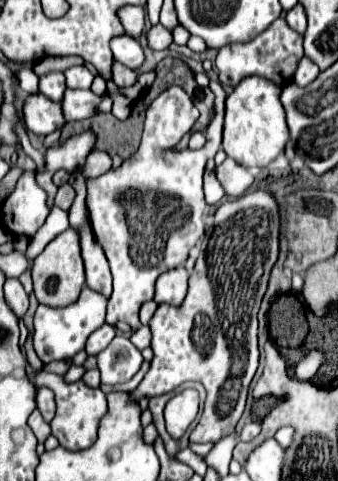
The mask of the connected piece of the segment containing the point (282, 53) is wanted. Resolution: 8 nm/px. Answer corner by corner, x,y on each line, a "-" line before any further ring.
279,17
263,33
259,33
251,43
233,43
233,45
221,47
217,53
215,65
219,69
219,81
229,87
237,87
245,77
251,77
251,75
269,79
271,83
285,87
287,83
291,83
301,57
303,57
303,37
299,33
293,33
287,21

